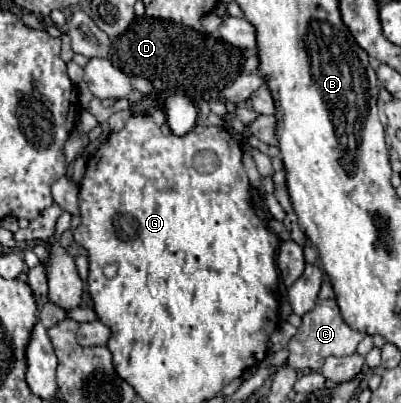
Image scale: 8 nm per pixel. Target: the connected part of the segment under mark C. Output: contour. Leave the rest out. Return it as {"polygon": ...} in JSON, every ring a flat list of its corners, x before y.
{"polygon":[[319,299,317,305,303,315,303,323,297,329,297,335,289,341,289,359,287,363,301,371,301,369,309,369,309,371,319,371,323,367,323,361,331,355,335,357,345,357,345,355,353,355,357,351,359,341,363,339,363,335,355,329,351,329,343,317,341,311,337,307,335,299]]}

